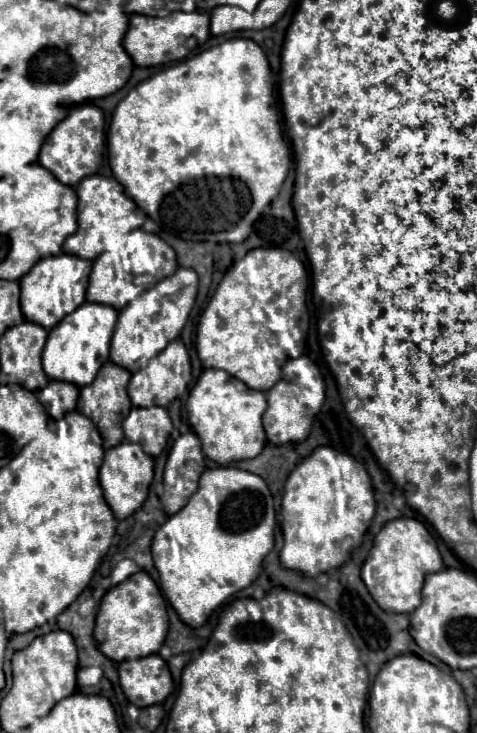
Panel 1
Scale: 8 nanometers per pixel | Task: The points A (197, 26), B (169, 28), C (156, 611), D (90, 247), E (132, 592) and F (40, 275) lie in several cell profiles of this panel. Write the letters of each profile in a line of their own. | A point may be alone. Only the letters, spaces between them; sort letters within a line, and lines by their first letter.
A B
C E
D
F

